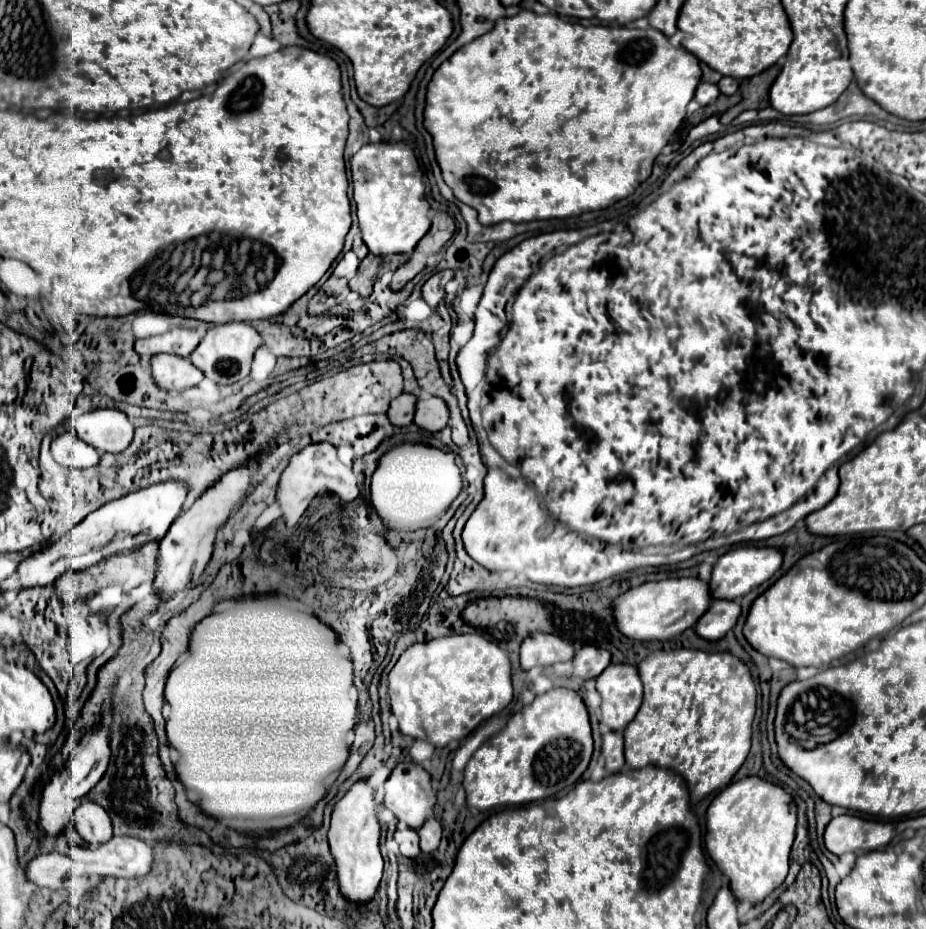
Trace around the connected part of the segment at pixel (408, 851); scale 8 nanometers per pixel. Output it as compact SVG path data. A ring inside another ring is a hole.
M396 829L394 839L398 843L398 849L404 857L408 859L416 859L420 855L420 847L418 847L418 833L412 829Z

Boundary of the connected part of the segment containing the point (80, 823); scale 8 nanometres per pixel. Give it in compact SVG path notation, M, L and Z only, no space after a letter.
M82 801L74 815L74 825L80 837L88 843L88 847L98 847L100 843L112 837L112 825L108 815L100 805L92 805L90 801Z

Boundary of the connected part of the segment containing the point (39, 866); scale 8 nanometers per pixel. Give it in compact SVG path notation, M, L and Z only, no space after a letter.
M48 853L48 855L36 855L30 859L24 867L24 877L38 885L48 889L62 889L64 881L68 877L66 871L66 857L60 853Z

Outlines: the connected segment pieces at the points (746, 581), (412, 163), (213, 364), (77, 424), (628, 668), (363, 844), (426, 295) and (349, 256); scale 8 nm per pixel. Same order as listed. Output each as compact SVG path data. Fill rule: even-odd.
M738 547L734 551L728 551L714 565L710 591L716 599L740 599L750 589L768 581L780 569L782 559L784 559L784 551L778 547Z
M378 141L364 145L350 159L354 201L362 239L374 255L412 253L430 229L430 205L424 199L424 173L410 145L404 141Z
M224 323L224 325L212 325L206 333L206 337L200 341L200 345L192 351L190 359L192 363L214 383L218 385L230 385L240 379L244 379L250 373L252 357L256 349L262 345L262 337L258 331L248 323Z
M94 409L74 417L74 429L78 437L98 451L120 453L124 451L130 441L134 427L128 421L124 411L118 409Z
M612 663L596 677L596 689L602 697L602 723L614 731L624 731L642 703L638 669L628 663Z
M358 779L352 783L348 793L334 805L332 825L328 831L328 841L332 855L336 859L338 883L342 895L352 903L370 901L376 895L380 877L382 877L382 855L378 849L380 843L380 819L378 819L378 801L376 791L368 779Z
M440 271L432 275L424 285L422 285L422 299L436 309L438 303L444 299L444 285L452 279L452 271Z
M348 251L348 253L344 253L344 257L342 257L342 259L338 261L338 265L334 267L334 275L336 275L336 277L352 279L354 273L356 273L356 269L358 269L358 263L360 263L360 259L358 259L352 251Z

